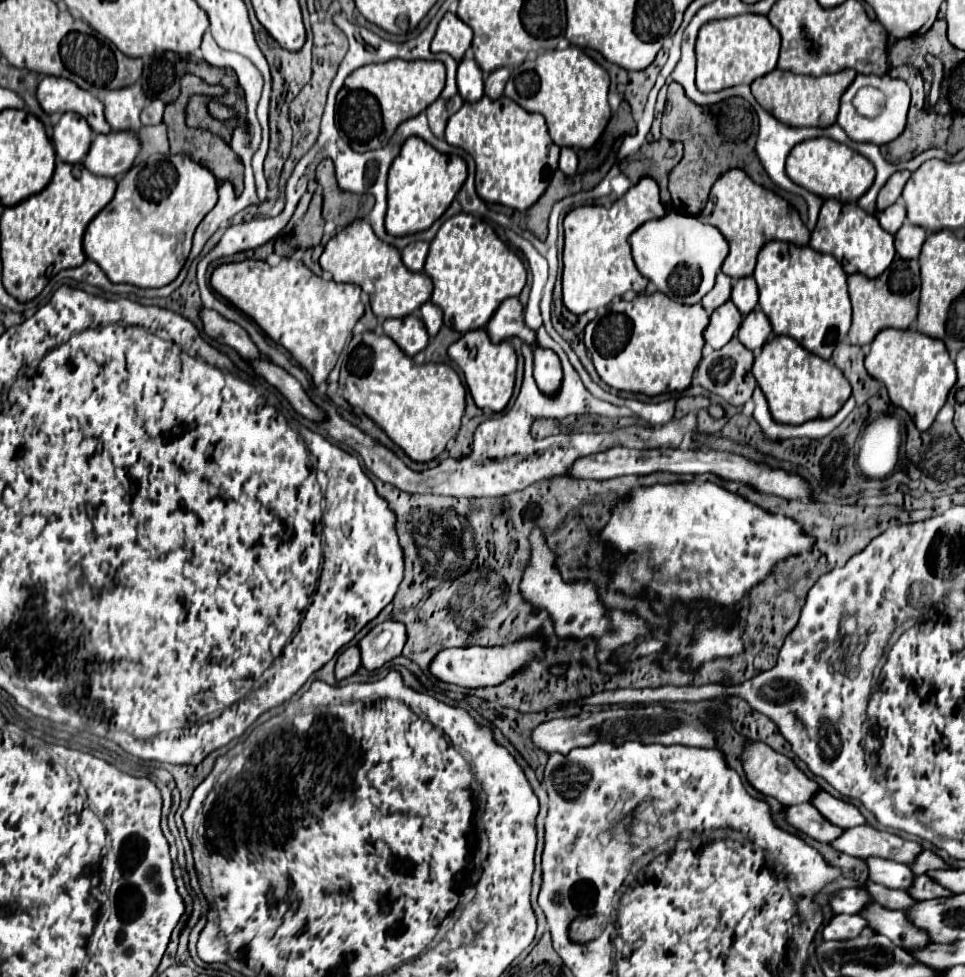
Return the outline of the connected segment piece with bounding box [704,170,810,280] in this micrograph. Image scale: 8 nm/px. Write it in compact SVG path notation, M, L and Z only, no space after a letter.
M728 170L716 180L710 194L714 196L714 206L712 206L712 212L704 218L704 222L716 226L730 244L730 254L726 256L722 264L722 272L728 274L732 280L738 280L742 276L752 276L756 256L760 248L770 240L808 246L810 232L802 224L798 212L790 208L790 204L778 194L774 194L772 190L766 190L754 184L746 172Z

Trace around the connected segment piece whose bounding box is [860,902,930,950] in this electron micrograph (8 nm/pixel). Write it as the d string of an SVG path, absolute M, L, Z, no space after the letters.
M872 902L870 906L866 906L866 910L862 910L860 916L866 918L872 930L886 934L886 938L890 938L898 946L906 946L906 950L918 950L930 942L928 936L912 926L900 910L886 910L884 906L878 906L878 902Z

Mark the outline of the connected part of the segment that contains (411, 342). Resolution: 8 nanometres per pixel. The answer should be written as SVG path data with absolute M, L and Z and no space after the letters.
M414 314L404 318L384 320L384 334L392 338L406 356L414 356L428 346L428 332L422 320Z

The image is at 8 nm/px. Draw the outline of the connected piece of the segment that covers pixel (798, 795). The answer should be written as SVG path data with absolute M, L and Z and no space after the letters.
M746 742L742 754L742 768L744 774L748 778L748 782L764 796L772 796L778 802L782 802L784 806L788 804L802 804L802 802L810 802L810 798L820 790L816 782L812 782L802 770L796 768L796 764L786 758L784 754L774 752L770 746L766 746L764 742Z

